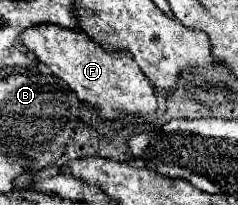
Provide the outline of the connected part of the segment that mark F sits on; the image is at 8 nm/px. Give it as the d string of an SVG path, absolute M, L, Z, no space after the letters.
M44 23L40 27L30 27L20 33L22 43L42 61L48 69L60 77L78 99L102 109L102 117L116 119L118 113L128 115L152 115L156 111L156 97L146 75L140 73L138 63L126 53L106 53L102 45L94 43L90 35L80 29L62 29L58 25Z

